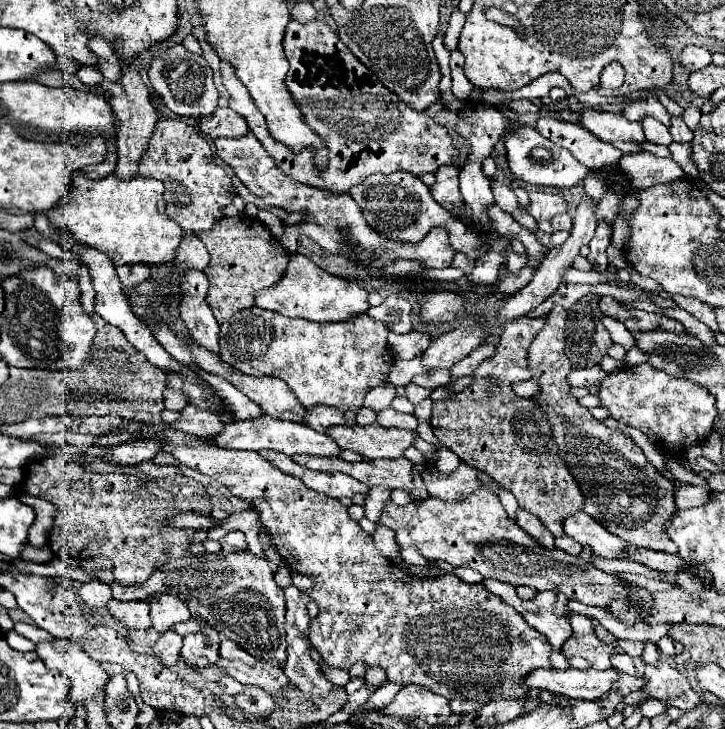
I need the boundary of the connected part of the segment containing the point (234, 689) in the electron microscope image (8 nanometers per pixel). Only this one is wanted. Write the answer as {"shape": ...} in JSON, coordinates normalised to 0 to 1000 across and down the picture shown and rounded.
{"shape":[[[309,927],[309,930],[301,936],[301,941],[303,941],[312,952],[328,952],[328,949],[334,949],[334,938],[326,936],[326,933],[317,930],[317,927]]]}

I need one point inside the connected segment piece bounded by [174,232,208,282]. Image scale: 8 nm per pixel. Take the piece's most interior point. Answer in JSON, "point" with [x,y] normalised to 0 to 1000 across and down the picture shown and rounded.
{"point":[263,347]}

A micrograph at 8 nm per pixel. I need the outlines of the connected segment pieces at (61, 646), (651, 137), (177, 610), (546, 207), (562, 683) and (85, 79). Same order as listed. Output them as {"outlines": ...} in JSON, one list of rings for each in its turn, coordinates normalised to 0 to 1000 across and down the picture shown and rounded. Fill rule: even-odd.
{"outlines":[[[[74,875],[74,881],[50,883],[50,897],[58,900],[63,916],[83,919],[97,930],[97,960],[102,966],[116,966],[116,960],[132,955],[149,933],[138,908],[124,903],[124,897],[113,889],[113,881]]],[[[891,159],[891,165],[883,165],[883,170],[888,176],[888,184],[891,184],[891,192],[894,195],[916,198],[916,200],[921,200],[927,195],[927,187],[921,181],[921,173],[916,173],[910,165],[902,165],[902,162]]],[[[218,815],[218,818],[207,818],[201,823],[207,829],[207,848],[210,848],[210,859],[218,867],[229,867],[234,864],[237,856],[243,853],[254,853],[262,848],[262,837],[259,831],[234,815]]],[[[734,258],[728,266],[731,266],[731,280],[728,280],[726,288],[728,288],[742,305],[745,305],[745,302],[759,302],[764,294],[775,294],[775,291],[781,291],[781,285],[783,285],[778,269],[770,266],[770,263]]],[[[739,916],[720,933],[720,944],[745,944],[759,947],[761,952],[781,952],[786,957],[803,960],[825,960],[836,955],[841,941],[852,933],[847,916],[841,919],[761,919],[761,916]]],[[[110,91],[105,104],[110,107],[110,112],[116,118],[135,118],[138,110],[141,110],[141,102],[135,99],[135,91]]]]}

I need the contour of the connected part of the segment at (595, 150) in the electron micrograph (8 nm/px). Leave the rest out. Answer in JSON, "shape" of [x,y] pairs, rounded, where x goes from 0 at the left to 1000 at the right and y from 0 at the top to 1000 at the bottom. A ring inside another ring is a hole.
{"shape":[[[749,162],[743,163],[741,178],[752,189],[759,189],[764,198],[786,206],[789,214],[814,233],[847,225],[858,217],[858,209],[852,203],[825,192],[817,181],[792,167]]]}

